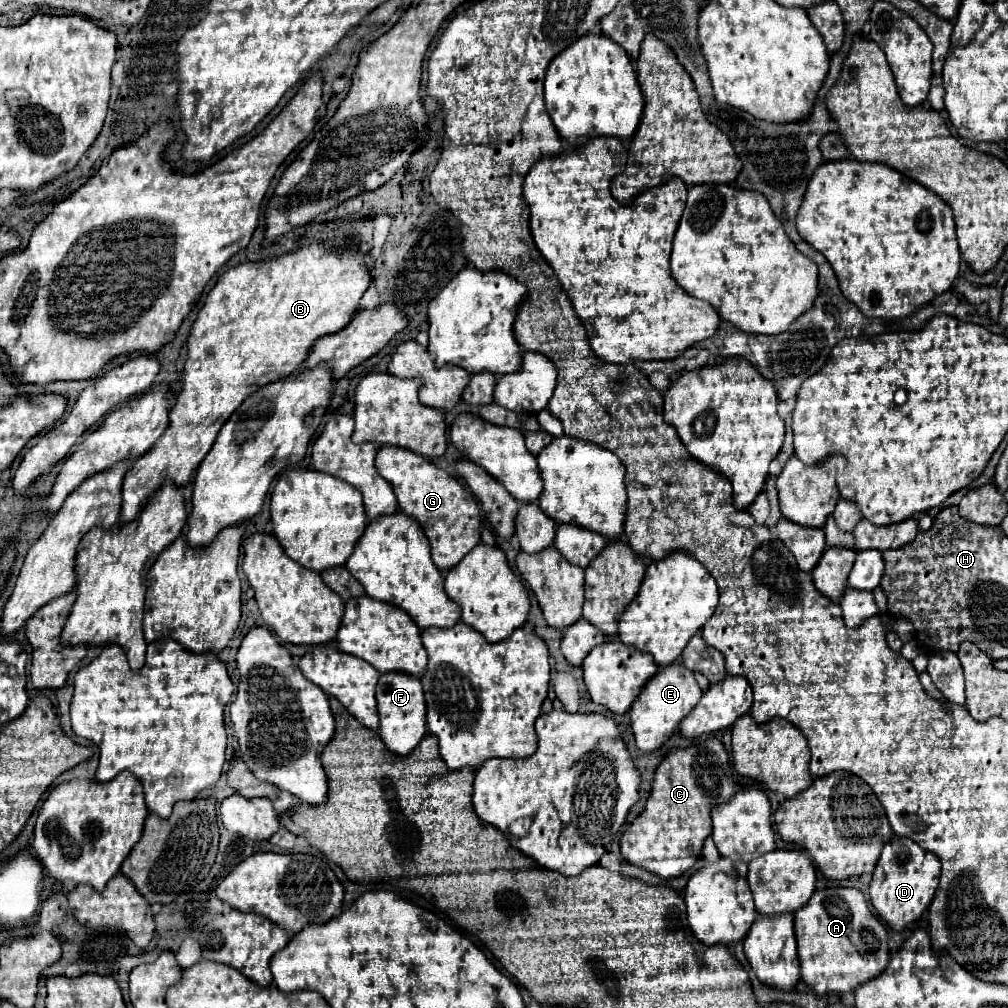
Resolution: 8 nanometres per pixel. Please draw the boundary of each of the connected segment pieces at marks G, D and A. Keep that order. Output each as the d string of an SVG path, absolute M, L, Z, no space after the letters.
M381 447L375 459L375 467L379 475L393 485L399 509L405 515L417 519L423 527L431 543L431 557L441 571L449 571L451 567L455 567L479 543L481 515L477 499L447 471L435 467L423 455L403 451L401 447Z
M893 837L883 845L881 857L873 871L873 881L869 889L873 909L897 931L905 929L909 923L921 917L921 913L929 907L933 893L939 883L941 863L937 855L921 849L915 841L907 837Z
M817 889L807 901L807 907L795 911L793 917L801 977L815 989L817 995L855 991L855 987L885 971L889 961L887 931L873 915L859 889Z

